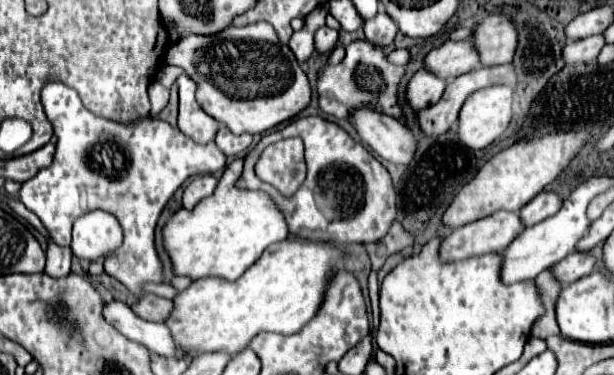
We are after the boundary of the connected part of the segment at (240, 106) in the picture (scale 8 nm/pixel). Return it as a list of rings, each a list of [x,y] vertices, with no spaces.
[[[254,22],[242,28],[228,26],[228,30],[220,30],[220,34],[190,34],[178,40],[166,54],[166,62],[172,66],[180,66],[194,82],[196,82],[196,100],[216,120],[222,120],[234,134],[250,132],[262,134],[282,120],[290,120],[298,116],[312,98],[308,76],[298,66],[292,50],[276,38],[276,32],[268,22]]]

